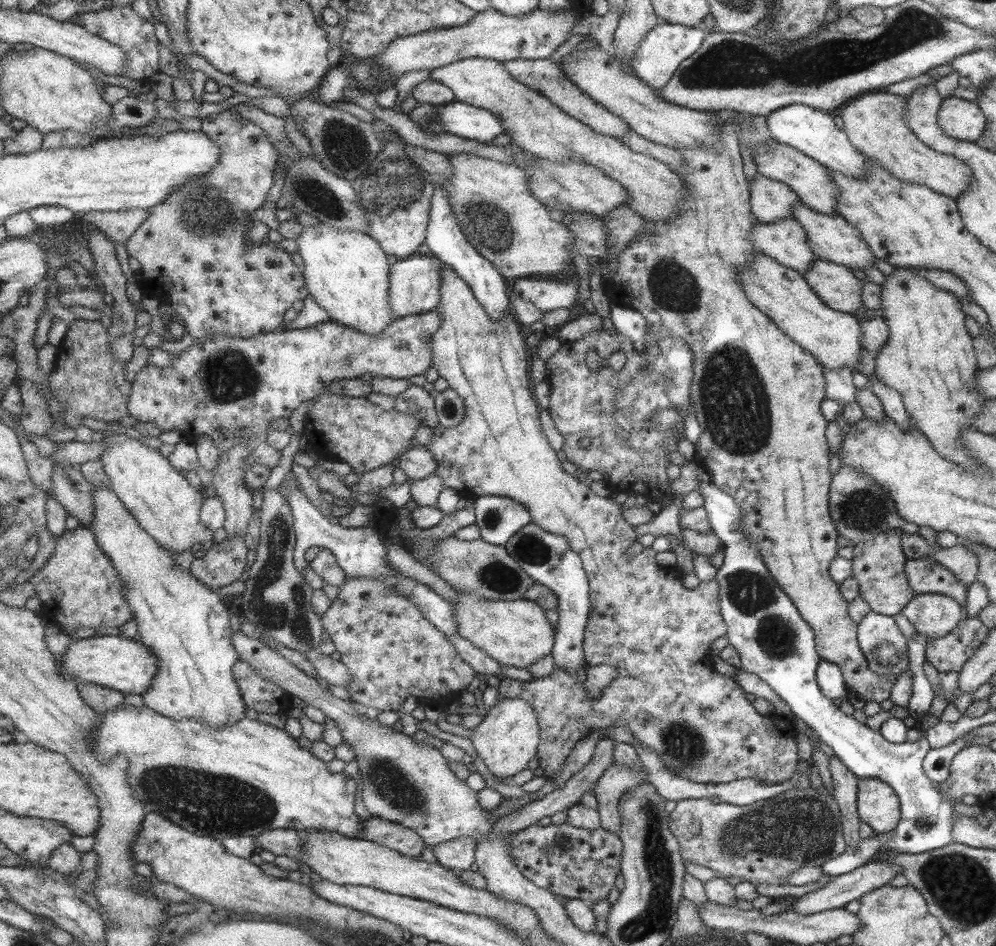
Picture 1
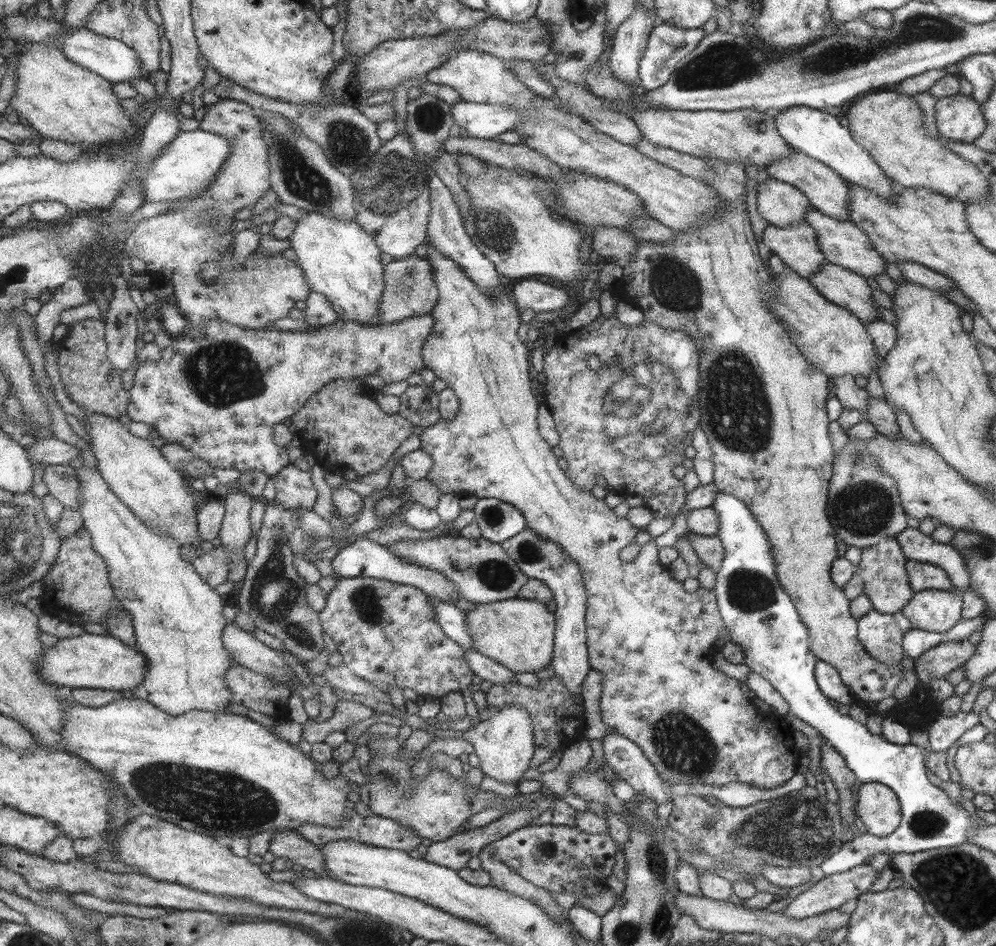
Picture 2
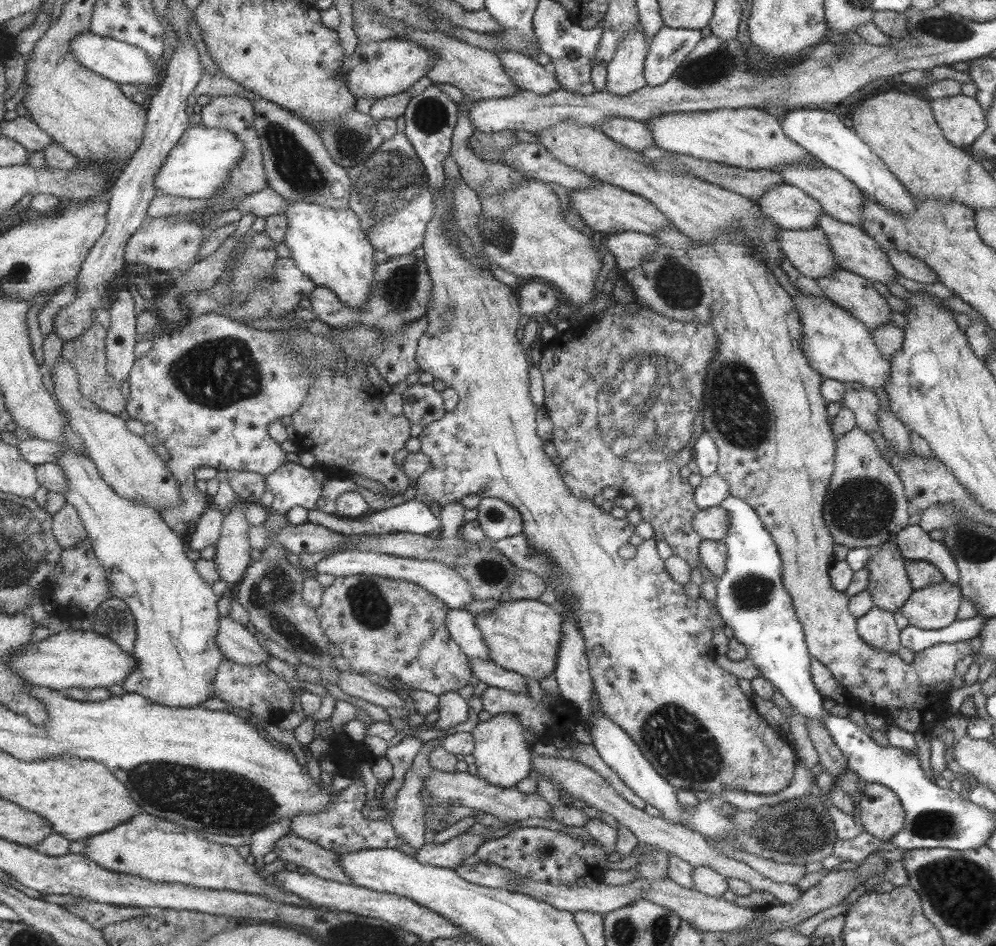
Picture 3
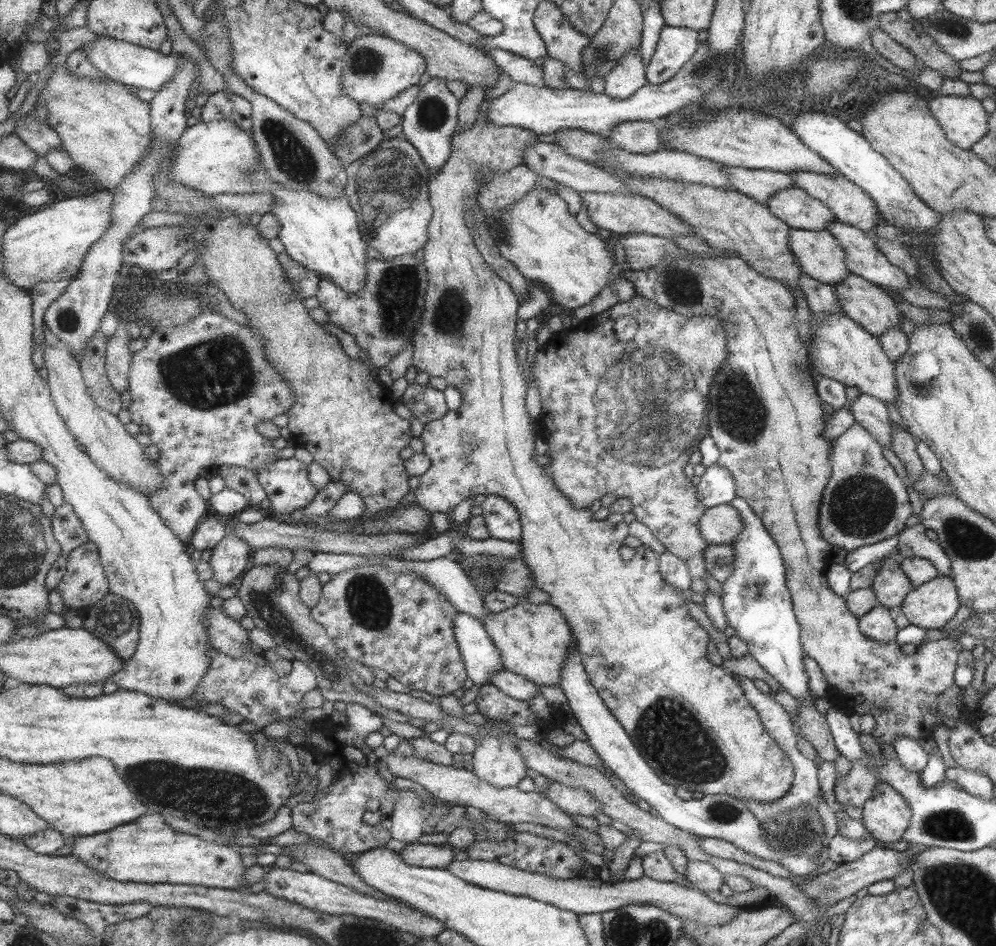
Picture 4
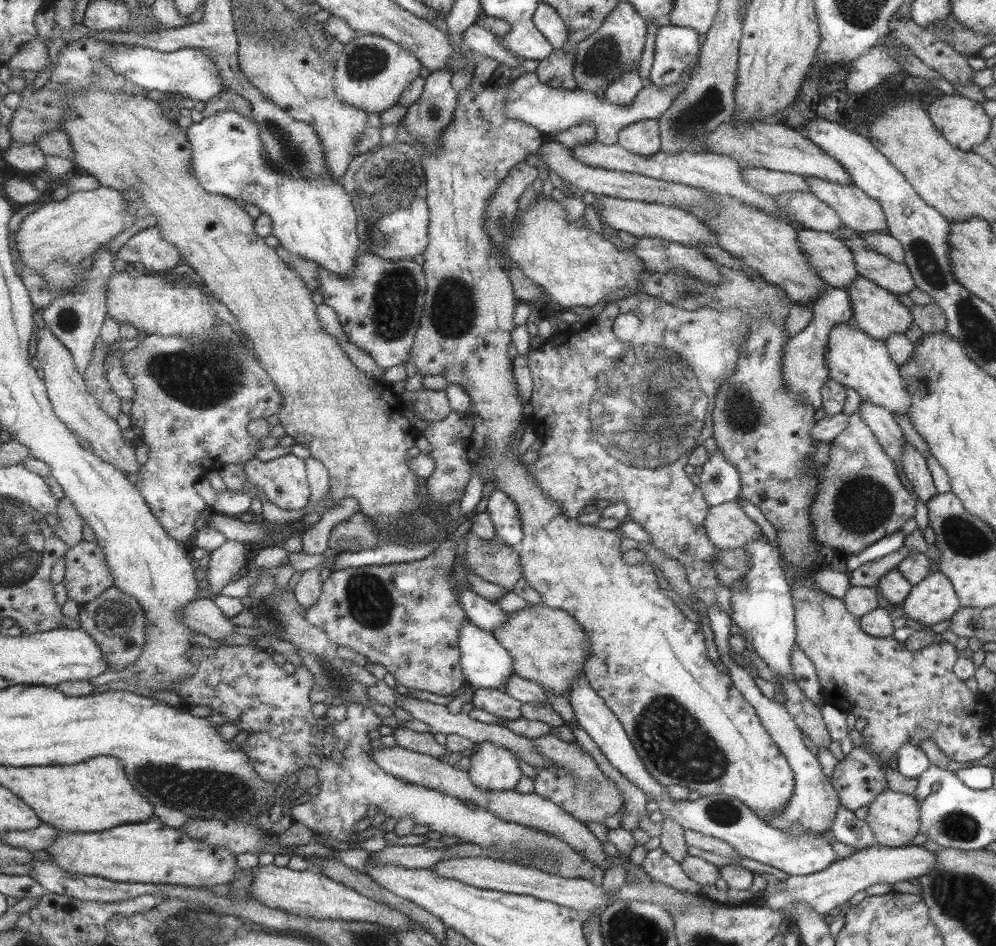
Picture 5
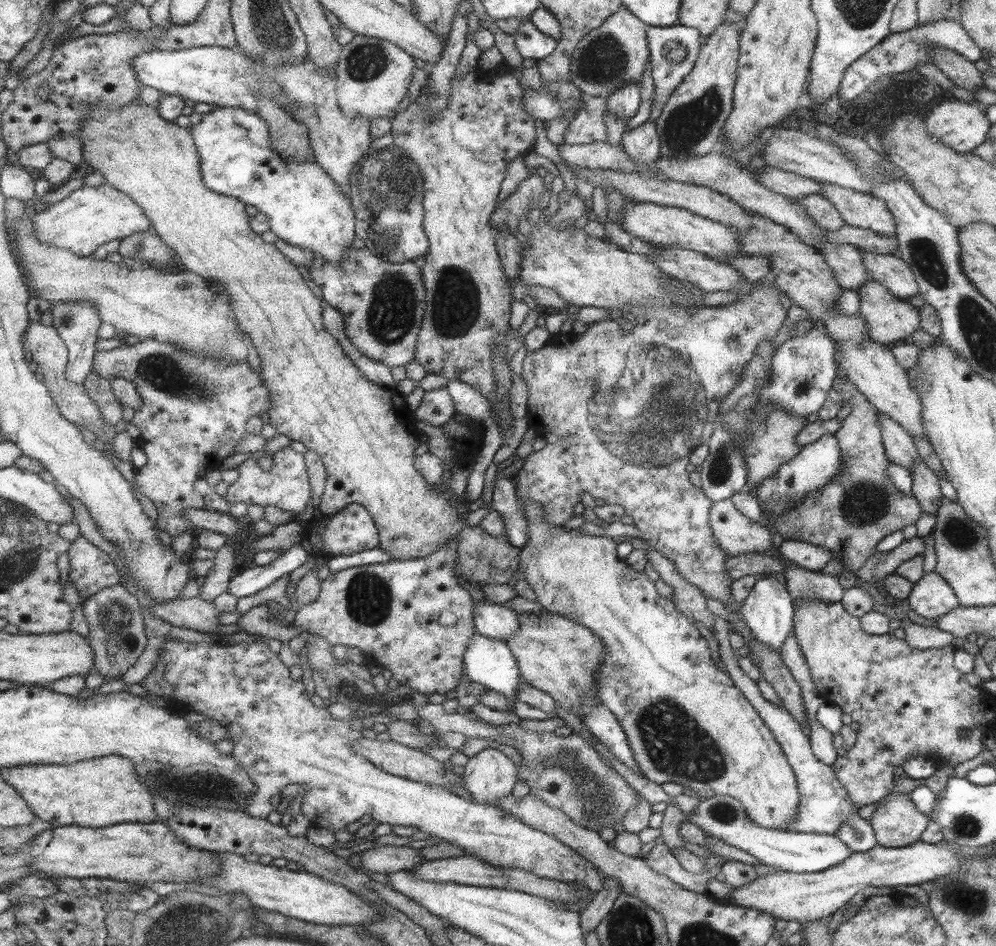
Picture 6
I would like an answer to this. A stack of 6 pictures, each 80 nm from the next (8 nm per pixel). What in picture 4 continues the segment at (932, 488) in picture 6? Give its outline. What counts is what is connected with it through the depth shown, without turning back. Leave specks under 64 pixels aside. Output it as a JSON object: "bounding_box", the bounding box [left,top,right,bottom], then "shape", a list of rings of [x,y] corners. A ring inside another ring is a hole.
{"bounding_box":[891,425,924,480],"shape":[[[891,425],[891,450],[901,461],[907,475],[917,480],[924,467],[915,453],[915,444],[914,437],[909,431],[903,431],[899,426]]]}

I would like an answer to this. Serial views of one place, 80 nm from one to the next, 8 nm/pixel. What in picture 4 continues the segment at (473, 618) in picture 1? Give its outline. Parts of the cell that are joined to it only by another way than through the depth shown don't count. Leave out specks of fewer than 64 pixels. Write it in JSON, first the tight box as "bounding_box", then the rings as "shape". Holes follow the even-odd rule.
{"bounding_box":[483,600,573,687],"shape":[[[521,600],[513,607],[506,608],[498,613],[491,613],[483,620],[483,628],[489,640],[495,644],[502,668],[513,674],[525,677],[529,682],[541,687],[558,686],[559,675],[561,675],[562,662],[570,651],[570,642],[573,640],[570,633],[569,622],[562,612],[549,603],[531,604]]]}

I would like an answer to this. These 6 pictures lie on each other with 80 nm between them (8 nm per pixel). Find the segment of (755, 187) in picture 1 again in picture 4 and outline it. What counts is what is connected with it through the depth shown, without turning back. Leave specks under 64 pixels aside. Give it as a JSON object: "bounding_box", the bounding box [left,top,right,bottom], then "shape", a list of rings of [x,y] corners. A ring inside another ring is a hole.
{"bounding_box":[765,187,835,231],"shape":[[[797,187],[775,191],[765,206],[791,229],[818,231],[835,221],[834,214],[822,201]]]}

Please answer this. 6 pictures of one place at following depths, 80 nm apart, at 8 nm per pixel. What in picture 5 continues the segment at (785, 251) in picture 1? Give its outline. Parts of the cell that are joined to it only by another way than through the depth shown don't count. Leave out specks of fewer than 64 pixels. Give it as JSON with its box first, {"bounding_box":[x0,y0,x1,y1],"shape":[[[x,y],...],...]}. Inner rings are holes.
{"bounding_box":[796,229,858,289],"shape":[[[807,229],[796,233],[807,261],[813,265],[814,271],[827,286],[844,289],[853,283],[858,276],[853,253],[836,234]]]}

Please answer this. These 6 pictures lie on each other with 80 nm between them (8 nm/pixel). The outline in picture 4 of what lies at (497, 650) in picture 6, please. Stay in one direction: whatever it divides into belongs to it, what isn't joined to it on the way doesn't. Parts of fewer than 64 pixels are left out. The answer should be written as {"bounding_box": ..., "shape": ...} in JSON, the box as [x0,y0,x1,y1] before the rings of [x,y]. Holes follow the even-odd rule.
{"bounding_box":[453,613,503,687],"shape":[[[458,613],[453,620],[453,633],[468,675],[471,677],[469,685],[480,687],[485,683],[489,683],[488,676],[503,668],[495,644],[486,635],[483,623],[467,613]]]}

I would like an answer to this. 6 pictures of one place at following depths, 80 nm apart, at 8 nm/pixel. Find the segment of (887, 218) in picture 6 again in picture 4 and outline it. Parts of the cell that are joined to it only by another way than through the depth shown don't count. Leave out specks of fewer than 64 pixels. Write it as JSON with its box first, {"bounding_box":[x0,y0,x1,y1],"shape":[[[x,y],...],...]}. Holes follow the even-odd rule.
{"bounding_box":[789,171,882,233],"shape":[[[797,171],[789,175],[795,187],[803,189],[803,192],[806,192],[809,196],[822,201],[831,210],[831,213],[834,214],[835,221],[846,225],[853,225],[855,228],[869,233],[876,225],[876,222],[882,219],[879,216],[877,207],[875,207],[874,200],[871,200],[871,197],[866,192],[863,192],[862,188],[859,188],[839,173],[828,175],[816,172]]]}

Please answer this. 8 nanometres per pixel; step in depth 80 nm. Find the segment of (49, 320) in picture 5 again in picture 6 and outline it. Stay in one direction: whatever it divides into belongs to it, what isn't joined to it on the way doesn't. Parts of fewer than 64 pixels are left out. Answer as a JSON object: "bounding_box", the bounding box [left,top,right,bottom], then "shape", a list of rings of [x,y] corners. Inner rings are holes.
{"bounding_box":[51,301,104,383],"shape":[[[67,301],[51,305],[52,325],[59,331],[62,339],[70,348],[70,363],[66,372],[67,378],[74,383],[83,383],[94,370],[95,357],[97,356],[97,342],[99,342],[99,329],[104,323],[100,310],[93,303],[80,303]]]}

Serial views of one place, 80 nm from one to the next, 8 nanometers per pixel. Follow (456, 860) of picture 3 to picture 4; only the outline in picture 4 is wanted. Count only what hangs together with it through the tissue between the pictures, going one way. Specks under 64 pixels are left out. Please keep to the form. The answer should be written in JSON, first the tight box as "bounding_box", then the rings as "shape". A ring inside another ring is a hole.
{"bounding_box":[395,842,456,868],"shape":[[[446,842],[445,846],[432,845],[432,844],[422,844],[413,843],[406,844],[400,851],[395,851],[396,854],[399,853],[402,859],[411,865],[421,865],[425,868],[447,868],[453,859],[453,850],[456,848]]]}

